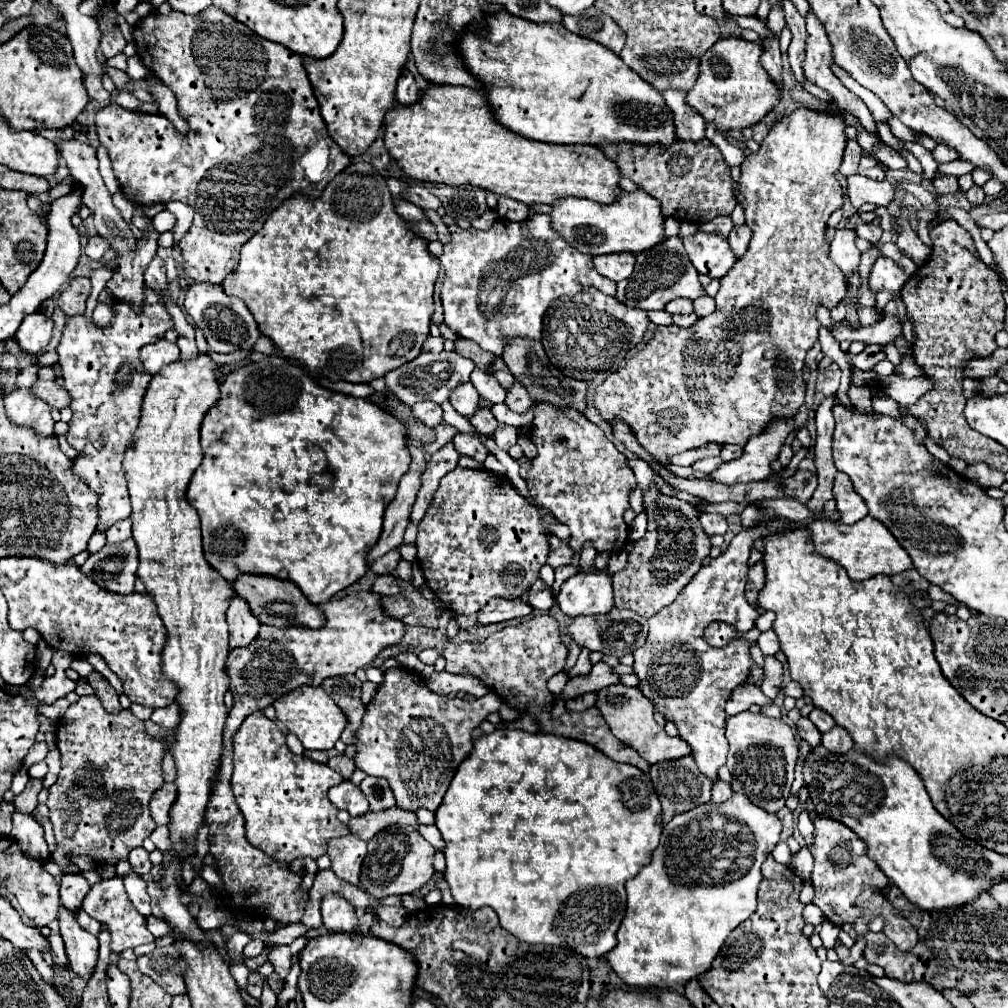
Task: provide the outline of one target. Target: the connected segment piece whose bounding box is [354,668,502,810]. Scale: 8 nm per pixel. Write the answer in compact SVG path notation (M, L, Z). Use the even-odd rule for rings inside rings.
M388 668L384 672L384 680L376 690L376 696L366 704L366 714L362 724L356 732L356 768L364 770L370 776L382 776L388 780L390 788L394 790L396 806L404 810L436 810L450 786L450 780L460 766L460 762L472 752L472 730L486 720L490 712L498 712L502 700L488 692L482 698L472 702L462 698L448 698L432 692L426 686L426 680L420 676L410 674L404 668Z

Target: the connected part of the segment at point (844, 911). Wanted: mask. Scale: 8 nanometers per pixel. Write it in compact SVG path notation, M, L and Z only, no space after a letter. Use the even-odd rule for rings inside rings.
M816 814L814 818L814 842L810 846L810 852L814 856L814 870L812 870L812 884L816 890L814 904L824 912L826 920L830 920L836 926L842 924L854 924L856 918L862 918L864 922L872 922L874 918L884 918L884 934L888 940L892 940L898 950L910 952L916 946L916 930L910 926L910 922L902 916L896 916L896 910L888 902L884 888L888 888L886 874L876 866L874 860L870 860L866 854L858 854L850 842L854 842L858 836L854 830L844 826L838 820L832 820L828 816Z

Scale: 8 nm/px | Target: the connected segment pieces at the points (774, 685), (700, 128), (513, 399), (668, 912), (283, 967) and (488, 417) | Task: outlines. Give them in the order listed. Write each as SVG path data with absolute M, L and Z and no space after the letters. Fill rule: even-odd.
M764 656L764 680L760 690L768 698L776 698L782 692L782 662L776 660L774 656Z
M666 90L666 94L662 94L668 108L674 114L674 124L676 124L676 138L680 140L692 140L692 142L700 142L706 138L706 120L690 110L690 106L686 104L686 92L680 90Z
M514 382L514 386L508 390L508 396L506 396L506 402L504 404L510 410L514 410L514 412L526 412L534 402L530 400L528 390L520 382Z
M734 794L728 802L716 806L714 802L708 802L706 806L696 806L694 810L686 812L686 814L678 814L670 824L664 826L664 832L662 832L662 838L660 838L660 846L654 850L654 858L648 866L644 866L632 880L626 882L626 892L628 892L628 908L626 908L626 916L622 920L622 926L620 926L620 940L616 944L614 950L610 950L606 954L606 960L608 964L612 966L612 970L632 988L670 988L674 984L686 984L690 978L694 976L700 976L702 972L706 972L710 966L712 966L712 960L716 958L716 954L720 952L724 940L728 938L728 934L740 924L744 922L754 910L756 910L756 896L758 896L758 888L760 888L760 880L762 880L762 874L760 874L760 866L762 862L766 860L766 856L774 850L774 846L780 842L780 830L782 830L782 822L776 814L770 814L758 806L754 806L746 796L742 794ZM724 820L730 822L738 822L742 826L744 832L748 832L748 840L742 840L740 834L736 832L736 840L730 840L730 824L728 824L728 834L724 838Z
M298 938L298 942L294 942L294 944L290 944L290 946L272 948L272 952L270 952L268 958L270 958L276 974L282 978L282 982L286 982L286 978L288 978L288 974L290 974L290 968L292 968L292 958L298 956L298 950L302 948L302 944L304 944L304 940Z
M478 408L474 418L470 420L482 434L488 434L488 436L494 436L496 428L500 426L500 422L494 418L494 414L488 410L488 408Z

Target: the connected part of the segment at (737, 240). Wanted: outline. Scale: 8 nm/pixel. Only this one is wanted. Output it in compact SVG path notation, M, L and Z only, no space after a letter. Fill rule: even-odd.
M746 224L740 226L740 228L734 228L734 230L730 232L728 244L730 244L730 248L732 248L732 252L734 252L736 258L742 258L742 256L748 252L750 238L752 238L752 232L750 232L750 228L748 228Z

